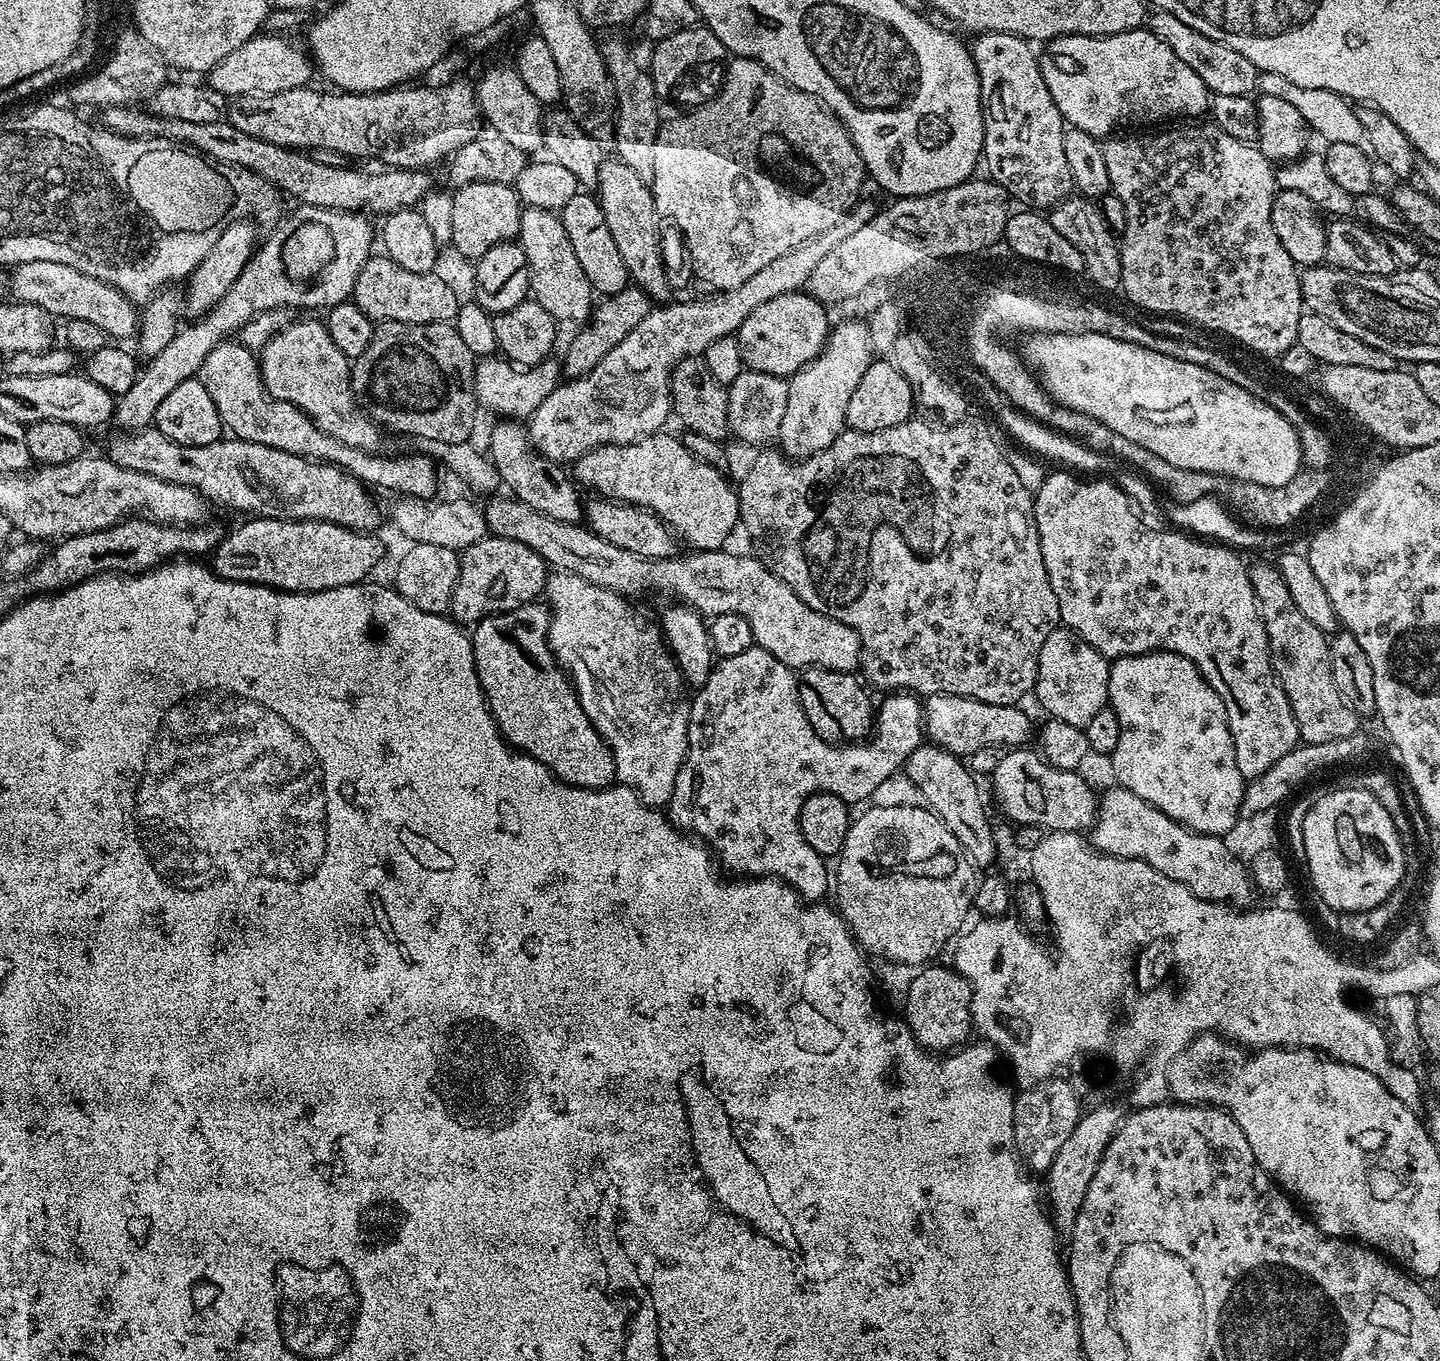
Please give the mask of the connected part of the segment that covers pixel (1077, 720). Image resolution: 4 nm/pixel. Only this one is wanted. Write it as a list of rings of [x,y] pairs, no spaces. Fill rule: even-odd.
[[[1061,626],[1055,628],[1042,642],[1042,654],[1038,654],[1038,674],[1034,697],[1053,720],[1061,720],[1070,726],[1085,728],[1086,725],[1108,704],[1108,657],[1098,654],[1086,642],[1082,642]]]

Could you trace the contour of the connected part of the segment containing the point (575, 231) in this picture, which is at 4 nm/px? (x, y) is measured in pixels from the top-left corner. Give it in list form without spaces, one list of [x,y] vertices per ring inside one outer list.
[[[581,190],[574,198],[570,198],[570,202],[566,202],[566,206],[560,209],[558,215],[562,226],[566,226],[566,238],[570,238],[570,246],[574,246],[574,254],[582,265],[582,271],[586,273],[593,293],[605,298],[629,287],[626,262],[622,262],[622,254],[618,254],[618,245],[610,235],[610,226],[606,226],[606,214],[602,214],[599,199]]]

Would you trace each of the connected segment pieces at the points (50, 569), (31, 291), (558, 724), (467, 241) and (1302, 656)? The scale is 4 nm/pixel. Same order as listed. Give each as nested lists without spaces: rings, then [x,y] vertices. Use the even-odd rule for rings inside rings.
[[[147,518],[122,520],[102,532],[91,532],[81,536],[65,536],[55,545],[34,571],[28,573],[26,580],[40,594],[52,594],[57,590],[71,588],[101,574],[139,574],[159,568],[161,564],[180,558],[183,552],[211,553],[222,539],[222,532],[210,525],[177,526],[158,524]]]
[[[22,262],[11,269],[12,292],[17,301],[40,306],[55,318],[67,322],[81,320],[98,326],[105,337],[124,342],[127,336],[138,332],[138,308],[114,286],[98,278],[90,278],[74,270],[74,266],[62,266],[62,262]]]
[[[543,603],[523,604],[509,612],[485,616],[471,629],[474,666],[484,700],[496,720],[496,728],[515,751],[542,762],[562,784],[573,788],[610,788],[617,783],[612,751],[586,718],[563,668],[548,649],[550,612]]]
[[[470,182],[452,192],[454,202],[454,234],[451,247],[469,262],[479,260],[490,246],[512,242],[519,234],[522,205],[520,195],[511,184],[498,182]]]
[[[1253,563],[1250,575],[1272,655],[1272,669],[1298,722],[1300,740],[1305,744],[1321,744],[1357,735],[1357,713],[1347,708],[1342,698],[1338,698],[1338,690],[1330,674],[1330,654],[1325,633],[1319,632],[1310,622],[1306,622],[1306,618],[1302,618],[1302,610],[1294,606],[1294,600],[1290,598],[1290,592],[1286,590],[1280,569],[1275,563]]]

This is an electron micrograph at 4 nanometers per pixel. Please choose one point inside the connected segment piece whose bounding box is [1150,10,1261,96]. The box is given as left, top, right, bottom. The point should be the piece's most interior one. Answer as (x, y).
(1225, 71)

